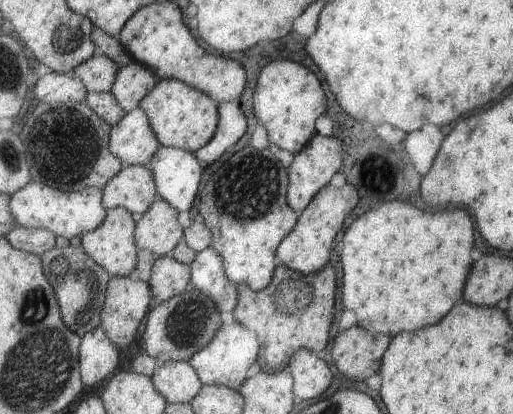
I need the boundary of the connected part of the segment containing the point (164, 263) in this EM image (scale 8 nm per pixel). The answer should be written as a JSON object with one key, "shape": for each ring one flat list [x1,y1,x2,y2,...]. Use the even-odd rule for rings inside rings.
{"shape":[[170,255,156,257,148,283,152,297,158,302,168,300,189,288,190,267]]}

